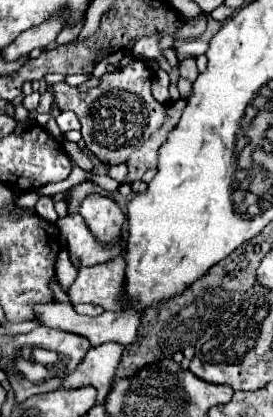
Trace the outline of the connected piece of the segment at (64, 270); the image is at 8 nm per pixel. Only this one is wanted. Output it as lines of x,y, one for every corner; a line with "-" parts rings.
62,249
56,258
55,272
65,293
68,290
68,286
76,279
78,271
79,268
70,262
69,252
66,249

